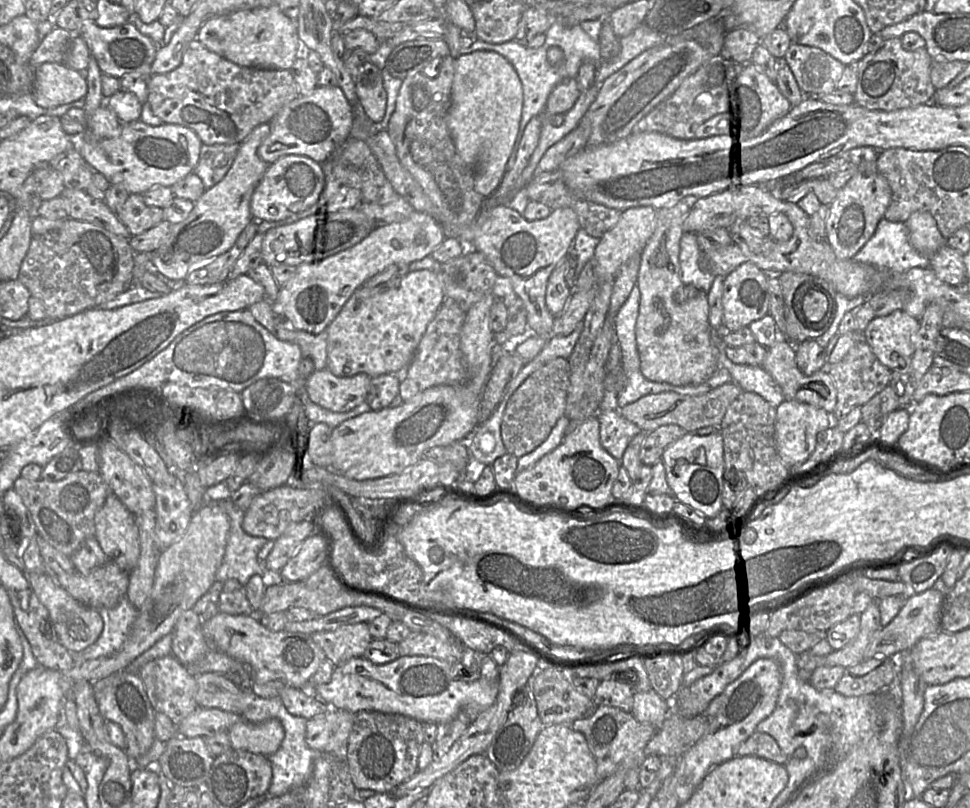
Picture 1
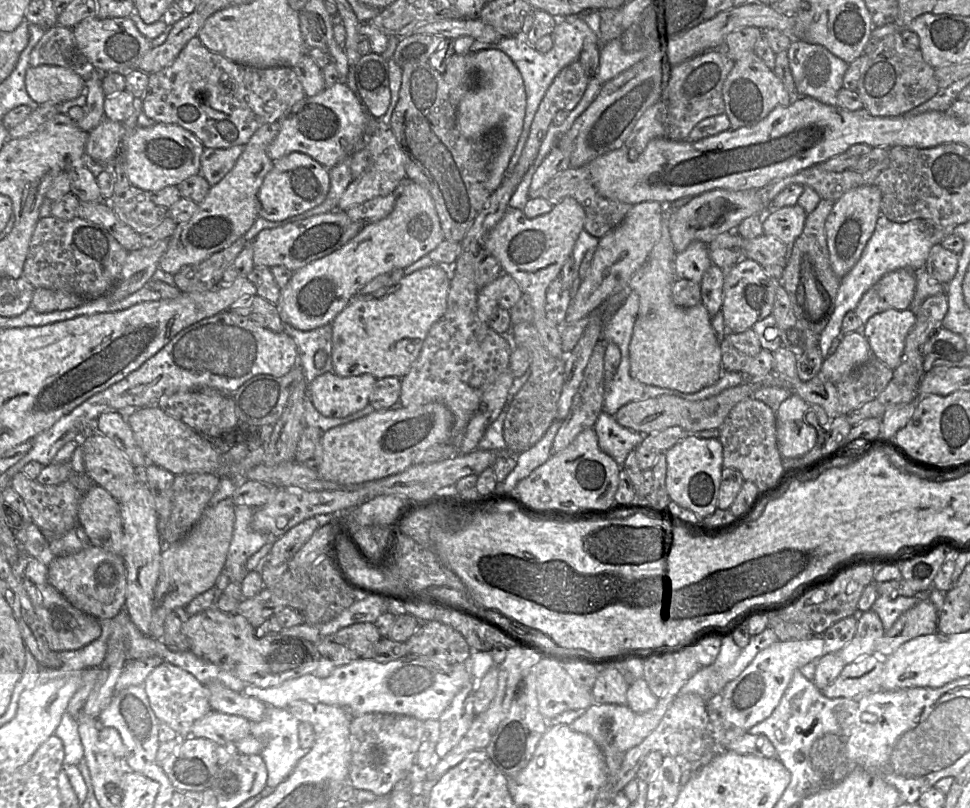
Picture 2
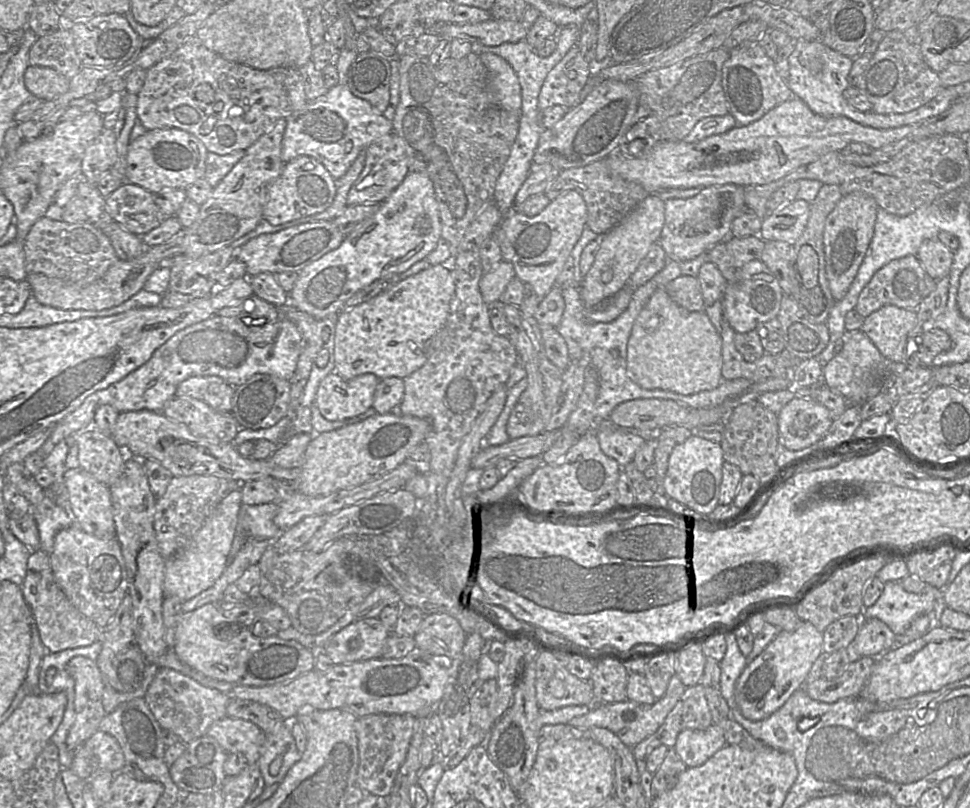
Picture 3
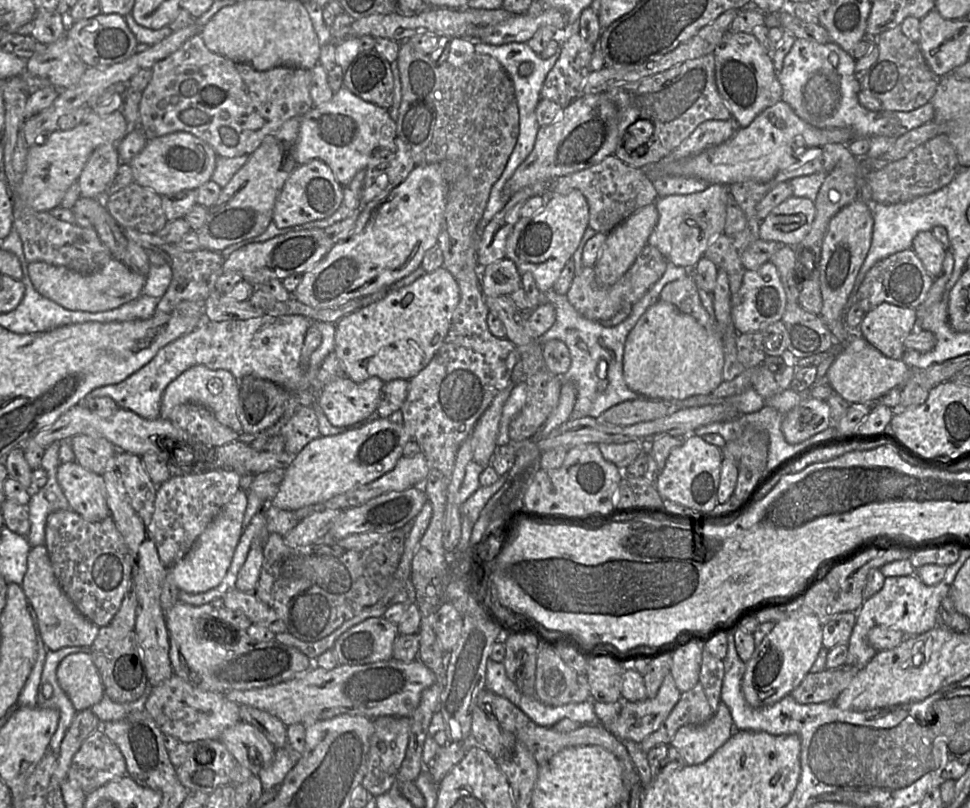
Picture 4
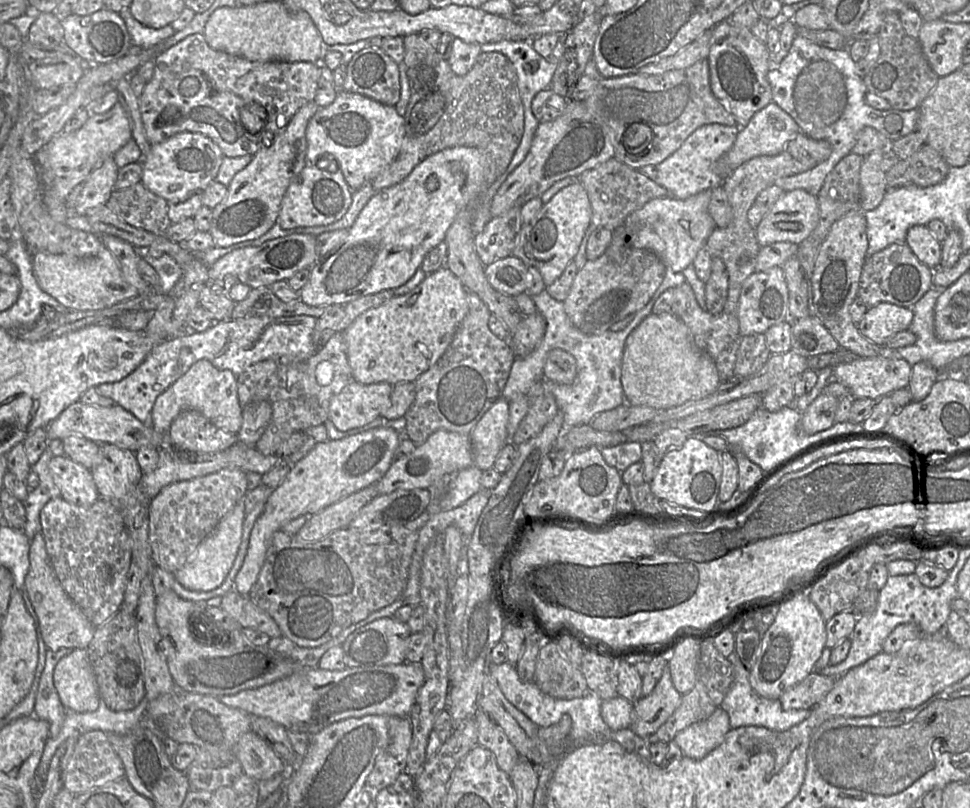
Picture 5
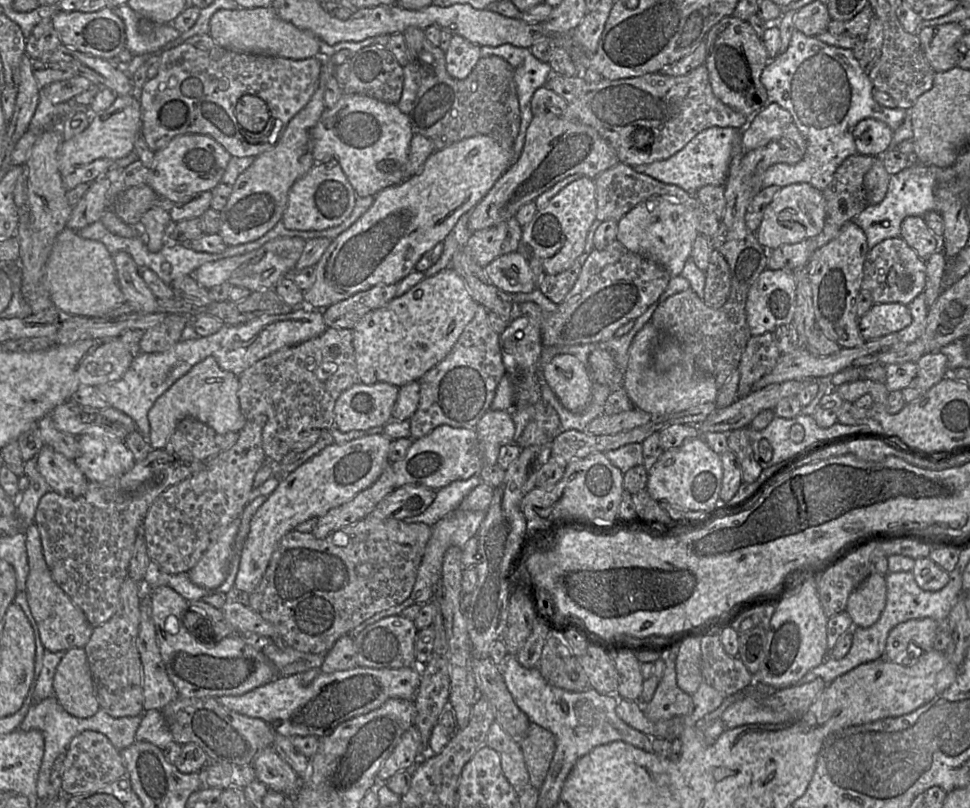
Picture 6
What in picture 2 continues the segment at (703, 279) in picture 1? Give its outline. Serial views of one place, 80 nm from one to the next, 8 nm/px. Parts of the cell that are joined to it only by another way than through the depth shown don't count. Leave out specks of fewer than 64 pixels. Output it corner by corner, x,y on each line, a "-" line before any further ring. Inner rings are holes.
692,241
687,248
676,254
676,279
684,278
701,283
704,272
712,265
708,244

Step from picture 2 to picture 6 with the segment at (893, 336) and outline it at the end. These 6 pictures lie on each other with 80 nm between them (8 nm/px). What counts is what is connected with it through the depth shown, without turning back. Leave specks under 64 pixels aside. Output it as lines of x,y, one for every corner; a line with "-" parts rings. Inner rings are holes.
878,303
858,320
862,338
867,341
898,333
912,322
907,305
901,303

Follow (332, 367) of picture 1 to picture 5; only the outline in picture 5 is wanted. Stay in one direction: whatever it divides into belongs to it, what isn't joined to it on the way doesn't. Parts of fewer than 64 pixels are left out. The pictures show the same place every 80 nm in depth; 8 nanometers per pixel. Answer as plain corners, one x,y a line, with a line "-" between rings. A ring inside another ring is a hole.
446,266
428,274
414,289
370,308
342,333
354,381
361,384
414,382
443,355
465,318
468,290

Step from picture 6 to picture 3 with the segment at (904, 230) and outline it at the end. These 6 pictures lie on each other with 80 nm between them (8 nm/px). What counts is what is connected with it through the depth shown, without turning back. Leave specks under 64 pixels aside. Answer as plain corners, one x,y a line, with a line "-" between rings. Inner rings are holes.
938,238
924,240
916,255
927,275
939,280
949,275
954,252
949,250

